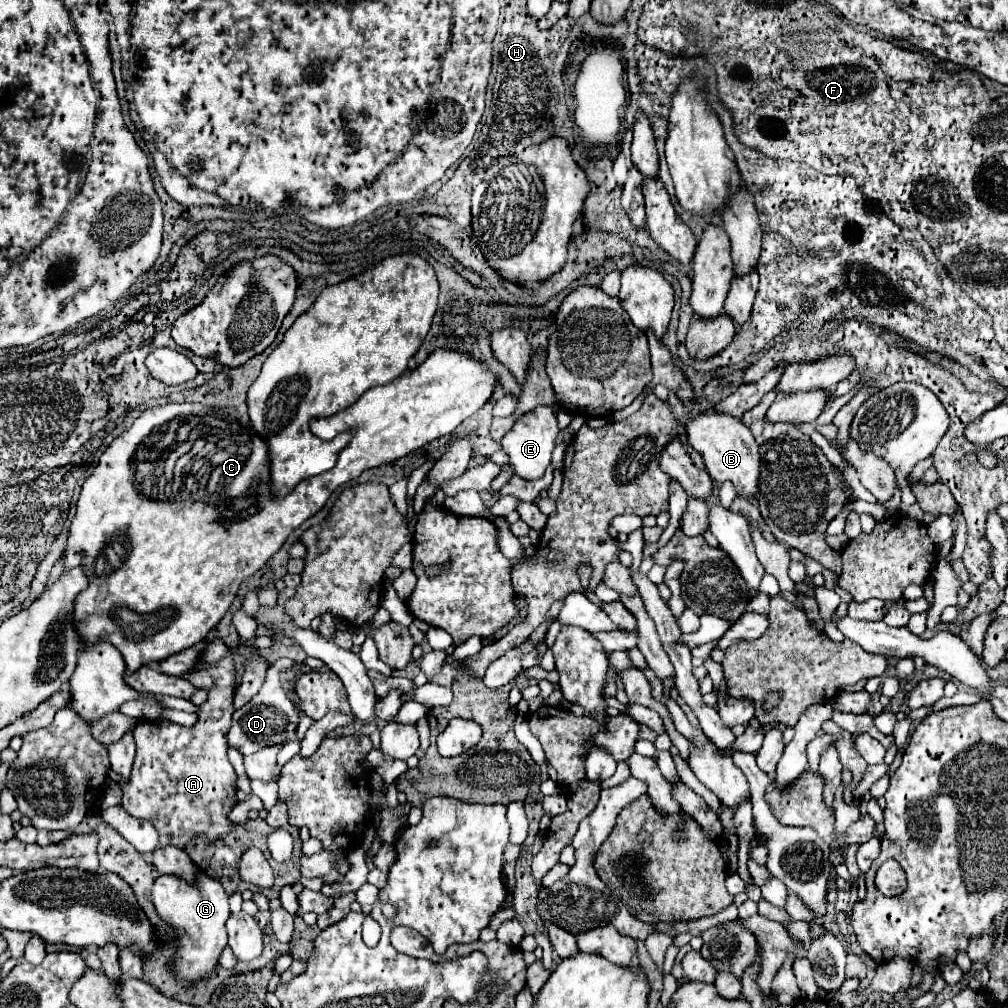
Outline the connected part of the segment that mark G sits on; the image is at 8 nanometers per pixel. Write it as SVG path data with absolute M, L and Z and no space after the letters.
M198 871L196 881L188 883L176 875L160 875L154 881L152 899L156 911L164 921L168 921L180 935L176 935L176 945L180 947L174 959L174 975L184 981L206 979L210 971L218 965L218 957L226 947L226 919L230 915L228 909L228 893L222 883L214 877Z

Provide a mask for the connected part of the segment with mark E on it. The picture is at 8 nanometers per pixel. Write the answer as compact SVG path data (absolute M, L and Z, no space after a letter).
M536 407L522 417L516 419L514 427L504 435L502 439L502 449L510 457L510 465L514 467L516 475L522 479L540 479L546 471L546 467L552 461L552 451L554 451L554 439L558 435L558 421L552 411L552 407Z

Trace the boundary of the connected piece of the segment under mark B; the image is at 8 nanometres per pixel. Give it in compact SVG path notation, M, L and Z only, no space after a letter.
M698 411L694 417L686 421L686 433L690 445L704 457L706 471L716 483L732 481L740 497L752 497L758 491L760 479L760 453L758 443L752 437L750 429L732 415L718 411Z

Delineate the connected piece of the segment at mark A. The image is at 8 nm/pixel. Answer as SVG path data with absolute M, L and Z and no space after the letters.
M218 637L208 639L202 647L200 647L200 659L196 661L196 665L182 675L182 679L190 681L194 687L200 687L208 693L208 699L200 705L198 709L198 721L192 727L184 727L176 723L168 721L140 721L134 729L134 739L136 739L136 759L132 765L132 775L130 775L130 783L124 785L124 799L122 799L122 807L132 815L132 817L140 817L150 821L158 835L160 835L160 845L174 845L184 849L184 845L204 833L208 839L216 839L220 835L226 835L228 831L232 831L234 823L228 821L226 813L238 803L236 799L236 773L234 767L230 765L226 751L226 733L230 729L230 721L232 721L232 697L234 697L234 655L228 649L228 645L224 641L220 641Z

